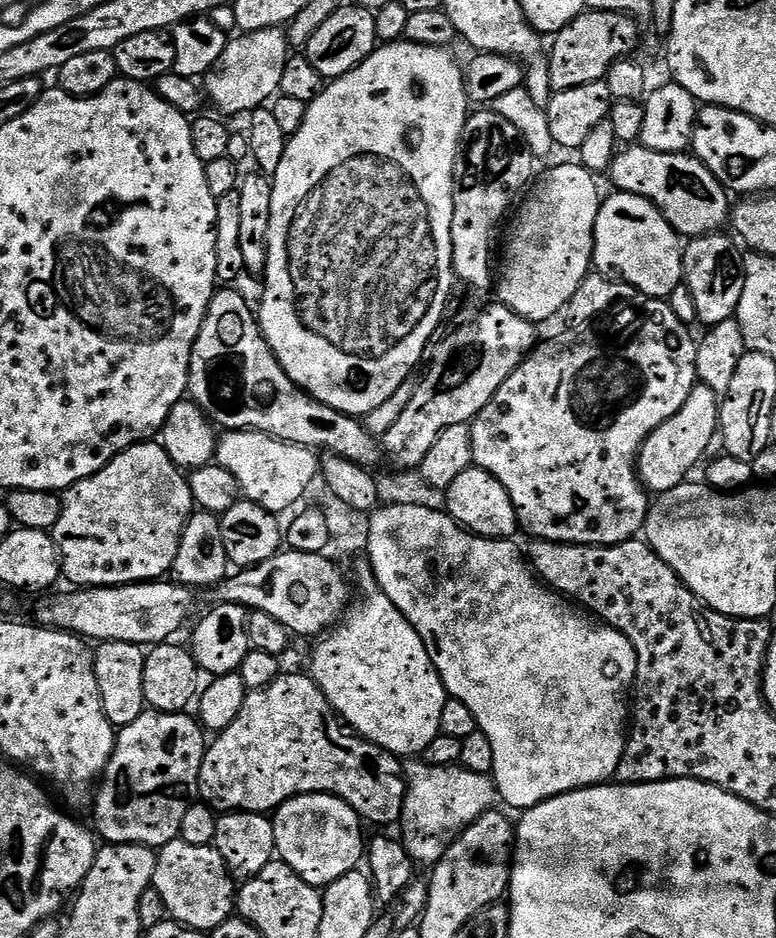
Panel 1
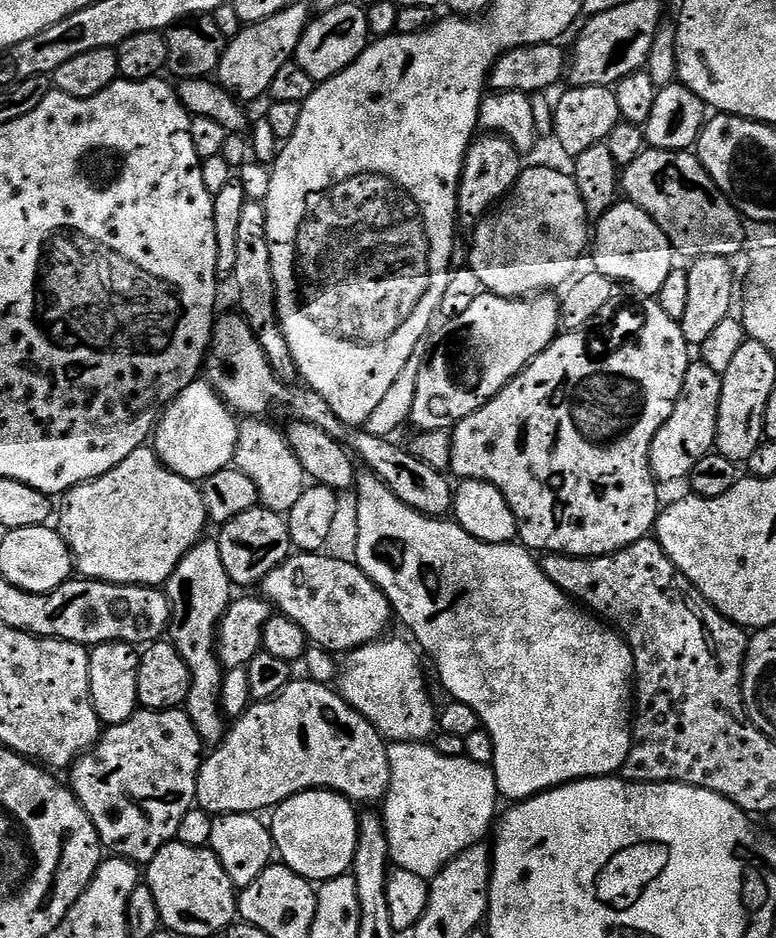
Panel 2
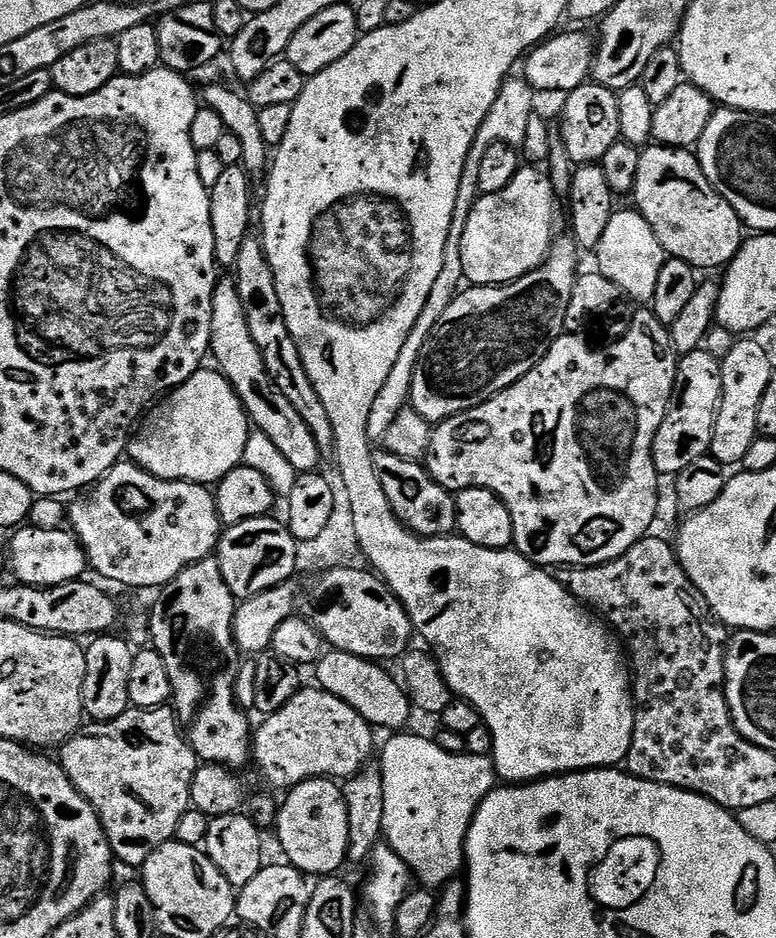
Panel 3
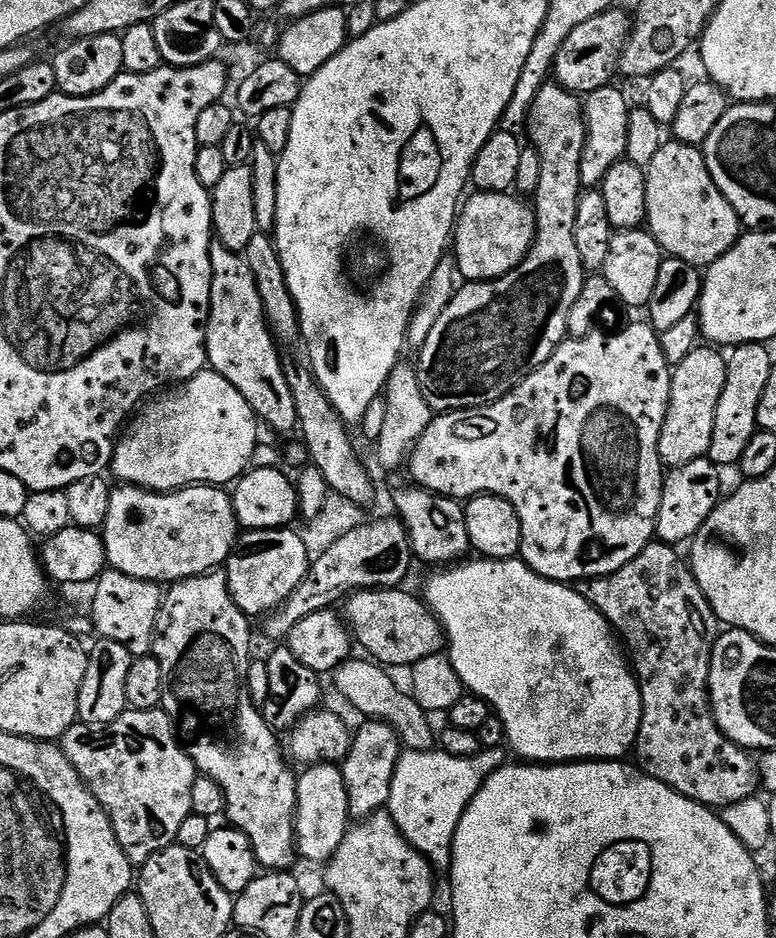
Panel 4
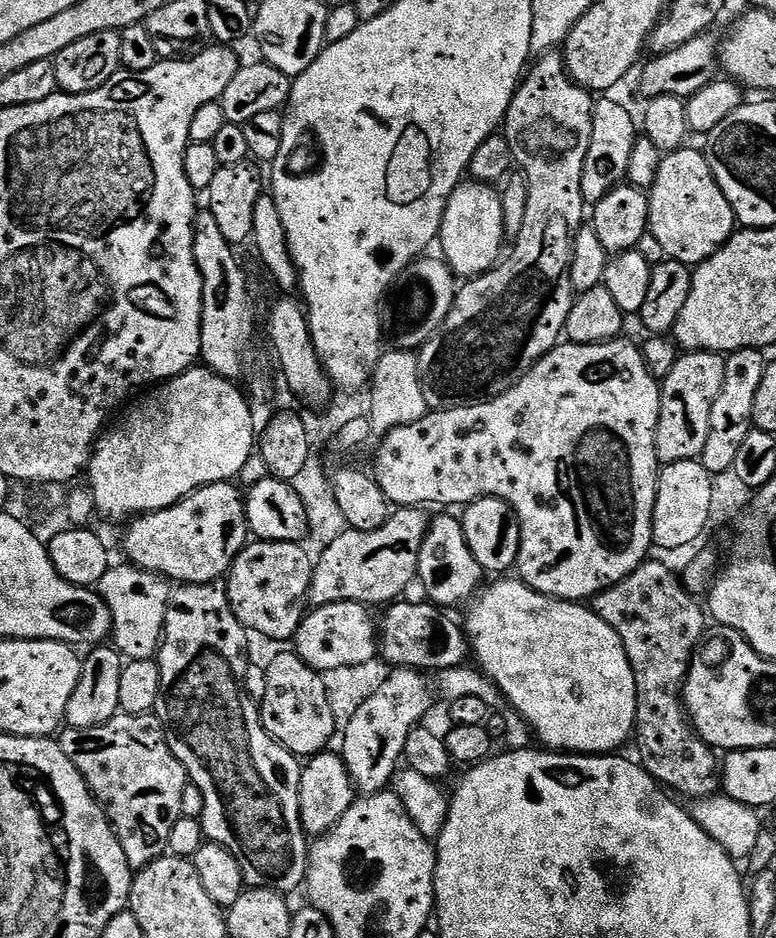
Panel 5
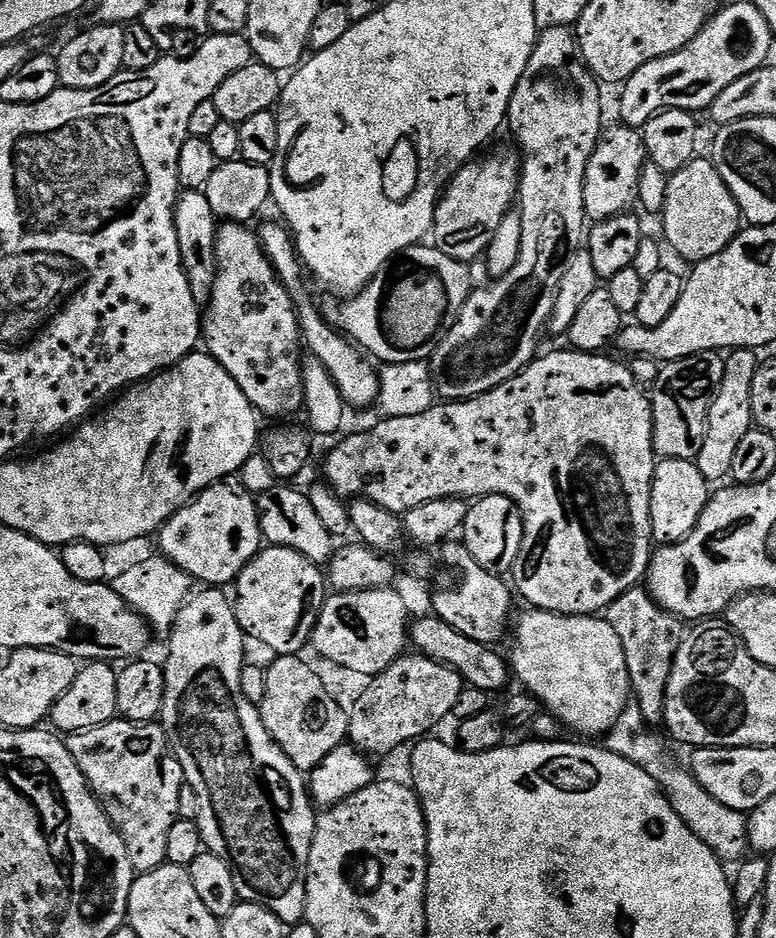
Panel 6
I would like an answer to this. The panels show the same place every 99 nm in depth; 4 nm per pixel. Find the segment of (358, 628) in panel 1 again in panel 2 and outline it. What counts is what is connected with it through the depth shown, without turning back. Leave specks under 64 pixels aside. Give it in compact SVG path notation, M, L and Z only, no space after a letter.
M388 639L375 640L343 657L338 691L351 708L361 712L380 731L385 741L427 741L437 731L438 708L432 705L432 696L428 693L428 680L420 665L421 653L407 639Z

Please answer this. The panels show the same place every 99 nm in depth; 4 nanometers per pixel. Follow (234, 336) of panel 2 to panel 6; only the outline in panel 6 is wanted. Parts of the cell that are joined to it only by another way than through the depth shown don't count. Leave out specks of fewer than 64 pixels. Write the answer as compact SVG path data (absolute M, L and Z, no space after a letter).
M462 542L445 543L439 552L450 571L460 572L460 581L453 588L442 589L433 598L431 611L439 620L446 622L446 626L454 626L458 634L466 634L466 638L474 638L474 642L499 645L499 640L507 632L509 635L510 625L514 620L514 615L512 616L514 592L509 581L503 575L482 570L482 566L478 566L478 562L470 558L470 550L466 550Z

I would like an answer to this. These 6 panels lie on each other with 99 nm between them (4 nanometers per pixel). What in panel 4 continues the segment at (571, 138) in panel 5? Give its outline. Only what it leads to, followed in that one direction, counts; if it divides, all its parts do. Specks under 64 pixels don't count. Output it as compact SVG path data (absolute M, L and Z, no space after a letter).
M549 82L538 90L538 96L534 98L530 110L528 111L528 123L526 133L528 132L527 143L535 148L538 154L538 162L542 168L542 182L538 182L538 190L534 194L536 208L534 204L534 215L536 218L536 241L532 243L532 249L526 254L526 258L510 274L506 274L497 280L486 280L483 282L465 283L459 290L455 298L442 310L442 318L434 322L434 330L430 330L430 338L418 349L420 361L415 361L414 367L416 377L422 386L422 398L432 407L433 413L443 414L446 412L462 412L465 408L484 408L488 404L493 404L495 400L501 400L507 392L512 392L522 381L528 377L535 368L540 368L548 359L556 353L558 345L563 344L568 336L568 319L570 318L570 306L578 302L578 294L582 294L582 286L586 279L586 273L582 266L582 260L578 258L578 246L574 246L574 218L578 210L578 202L582 185L580 182L580 163L582 162L582 150L586 132L584 130L584 105L581 97L575 92L567 92L561 84Z

